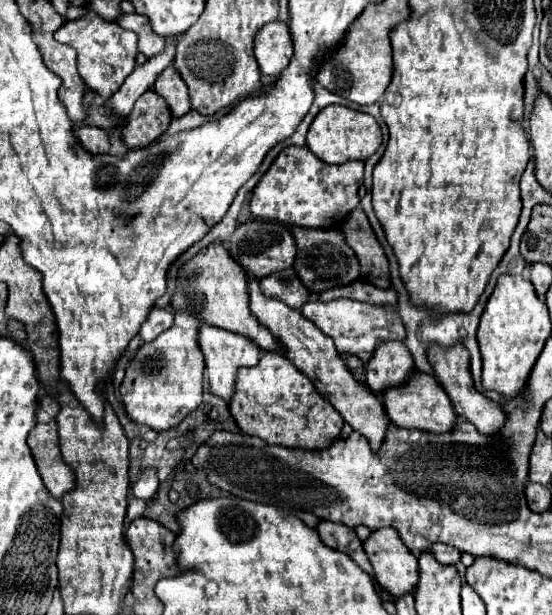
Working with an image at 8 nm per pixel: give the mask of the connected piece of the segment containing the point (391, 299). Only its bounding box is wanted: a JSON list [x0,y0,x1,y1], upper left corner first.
[319,280,397,306]

